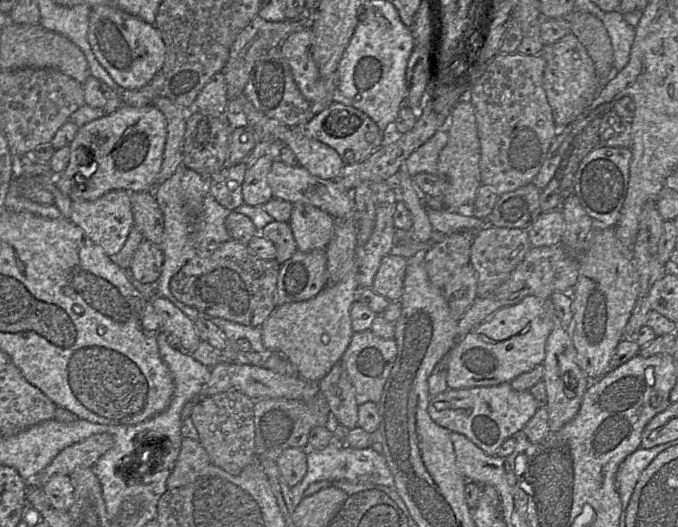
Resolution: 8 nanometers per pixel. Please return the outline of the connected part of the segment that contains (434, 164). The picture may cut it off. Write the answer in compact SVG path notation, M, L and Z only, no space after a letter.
M438 130L429 140L413 151L403 168L414 177L419 173L438 175L438 158L448 141L448 131Z

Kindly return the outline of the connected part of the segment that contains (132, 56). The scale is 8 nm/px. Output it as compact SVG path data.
M100 5L91 8L88 41L98 62L124 90L147 85L165 61L166 47L155 26L117 7Z

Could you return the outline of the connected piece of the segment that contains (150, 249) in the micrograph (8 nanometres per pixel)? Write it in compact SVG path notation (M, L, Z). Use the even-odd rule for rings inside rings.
M144 239L134 253L130 272L143 284L156 283L162 272L164 254L161 246Z

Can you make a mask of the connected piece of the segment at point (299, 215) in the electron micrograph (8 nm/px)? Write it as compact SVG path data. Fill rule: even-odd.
M293 204L293 211L288 223L297 250L301 252L326 249L333 235L334 218L310 204Z

